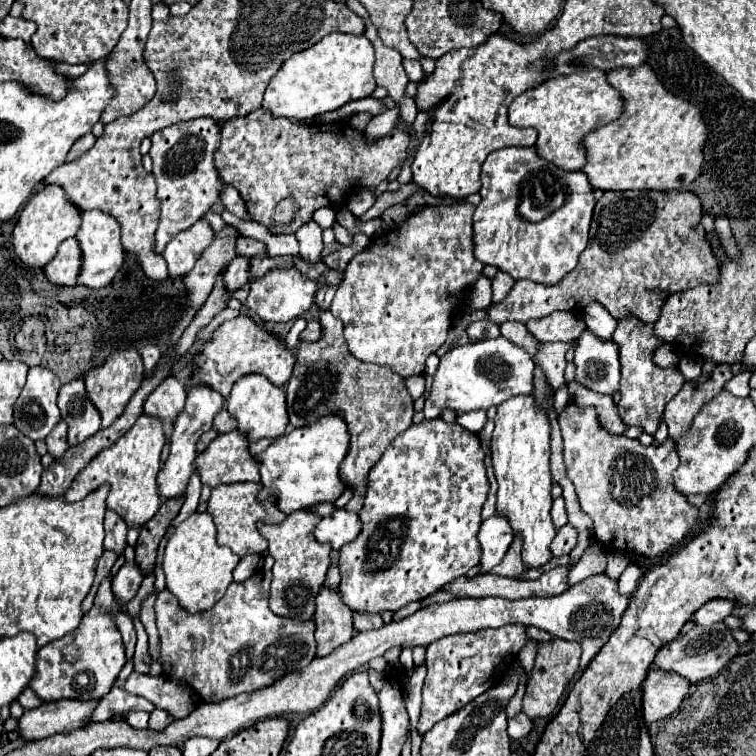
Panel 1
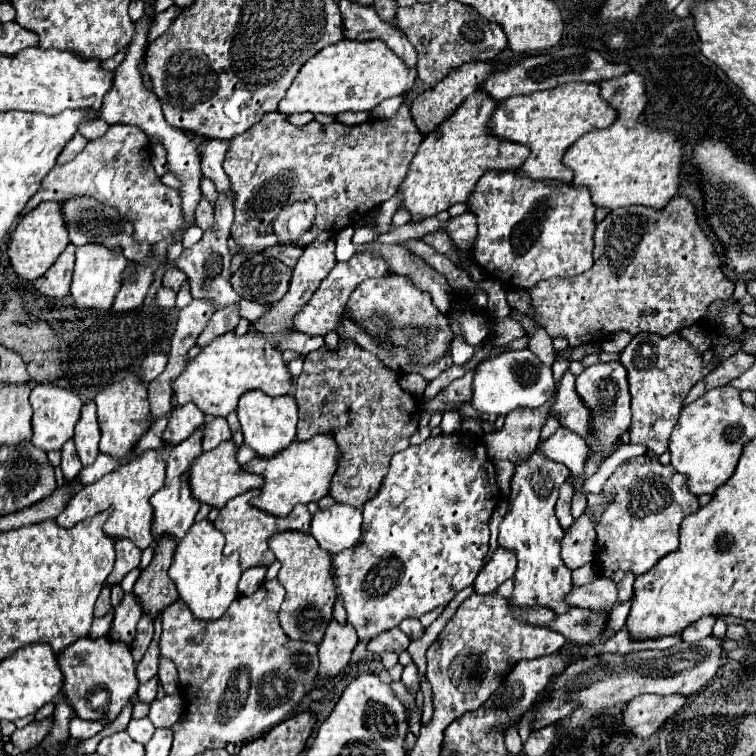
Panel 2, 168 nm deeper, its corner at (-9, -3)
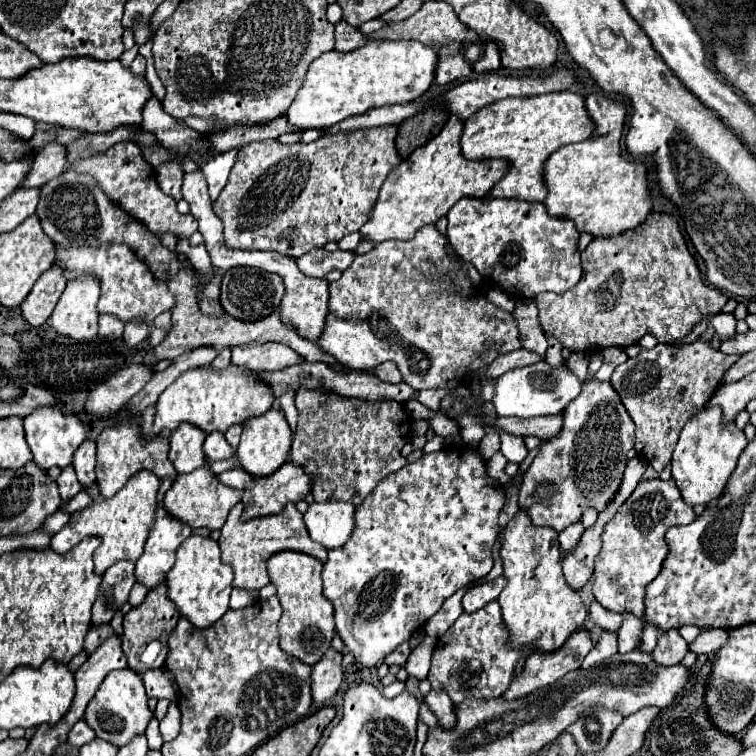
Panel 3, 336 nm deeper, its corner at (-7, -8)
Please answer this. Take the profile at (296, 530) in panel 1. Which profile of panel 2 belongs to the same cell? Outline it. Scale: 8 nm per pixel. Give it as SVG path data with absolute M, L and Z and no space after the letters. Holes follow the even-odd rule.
M274 534L270 538L270 550L282 564L278 582L286 588L286 598L280 608L280 624L288 638L320 644L328 624L332 622L332 610L336 604L336 586L330 578L330 554L326 554L312 534Z

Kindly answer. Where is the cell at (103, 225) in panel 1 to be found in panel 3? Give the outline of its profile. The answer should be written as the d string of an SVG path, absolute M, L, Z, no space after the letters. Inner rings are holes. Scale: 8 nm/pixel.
M94 275L70 279L56 303L50 325L60 335L68 335L76 341L92 341L98 335L98 299L100 281L94 279Z

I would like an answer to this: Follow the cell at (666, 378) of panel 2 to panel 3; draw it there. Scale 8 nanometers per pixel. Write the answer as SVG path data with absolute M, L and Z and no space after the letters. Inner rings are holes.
M700 339L686 345L656 345L630 357L618 365L610 377L612 387L618 391L626 411L636 423L636 445L640 457L648 461L658 473L670 463L674 445L684 423L708 403L716 391L724 371L736 363L736 355L714 351L708 341Z

